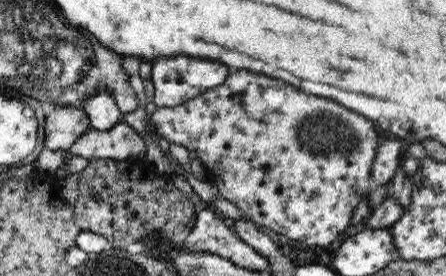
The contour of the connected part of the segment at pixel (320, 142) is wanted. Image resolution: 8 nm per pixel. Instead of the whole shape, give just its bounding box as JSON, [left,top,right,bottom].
[152,69,381,249]

